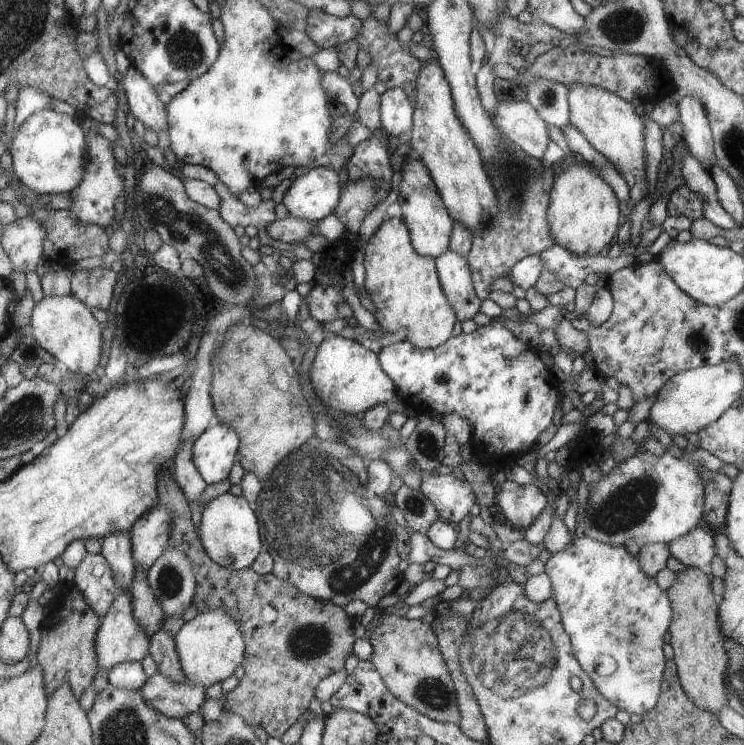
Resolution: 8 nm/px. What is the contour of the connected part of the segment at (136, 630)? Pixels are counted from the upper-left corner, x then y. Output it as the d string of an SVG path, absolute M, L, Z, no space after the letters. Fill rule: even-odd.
M130 588L121 590L119 596L113 600L108 613L102 619L104 620L104 627L100 628L99 636L96 638L100 669L107 672L117 663L125 661L141 662L149 654L150 638L136 620Z

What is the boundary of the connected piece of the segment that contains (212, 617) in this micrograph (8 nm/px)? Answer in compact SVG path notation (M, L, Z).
M221 609L204 610L186 621L175 636L175 645L186 680L205 689L215 682L222 683L234 674L236 666L243 664L244 642L239 622Z

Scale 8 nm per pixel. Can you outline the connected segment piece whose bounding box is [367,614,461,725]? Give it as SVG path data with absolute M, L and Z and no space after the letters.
M398 614L388 615L367 638L374 653L369 661L380 672L387 688L411 708L440 723L459 725L461 715L455 687L438 645L439 639L422 620L407 620Z

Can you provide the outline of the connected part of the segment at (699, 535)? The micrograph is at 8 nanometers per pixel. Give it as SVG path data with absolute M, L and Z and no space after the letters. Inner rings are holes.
M699 526L688 535L670 542L669 552L682 565L710 573L712 560L717 556L714 532Z

